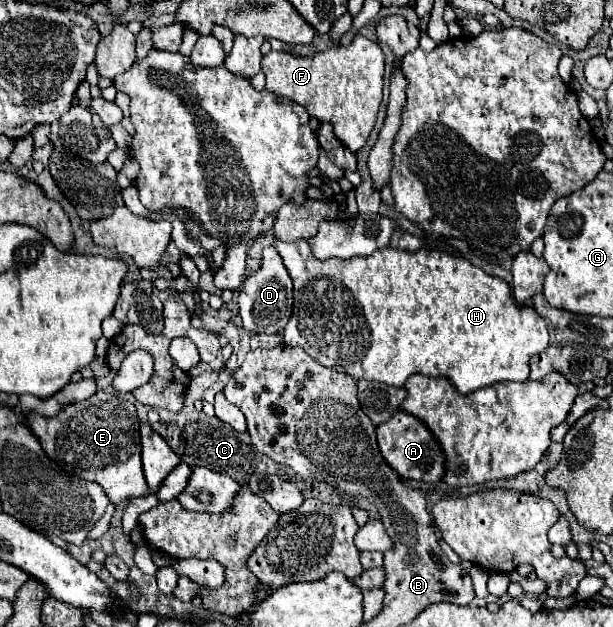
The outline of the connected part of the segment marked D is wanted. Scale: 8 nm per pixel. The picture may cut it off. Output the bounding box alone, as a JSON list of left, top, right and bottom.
[238,246,292,334]

